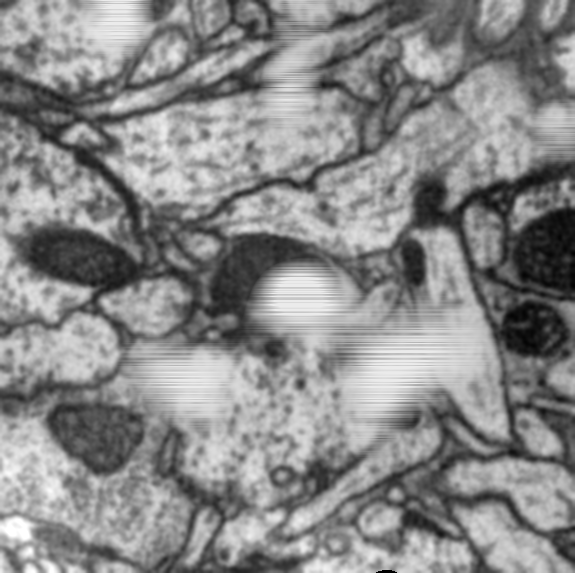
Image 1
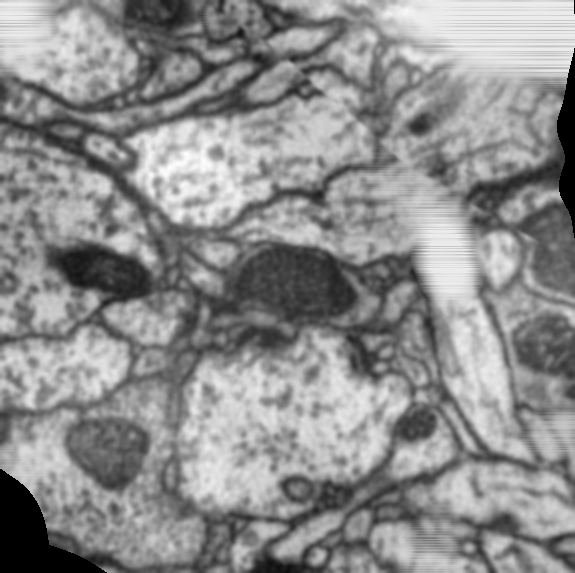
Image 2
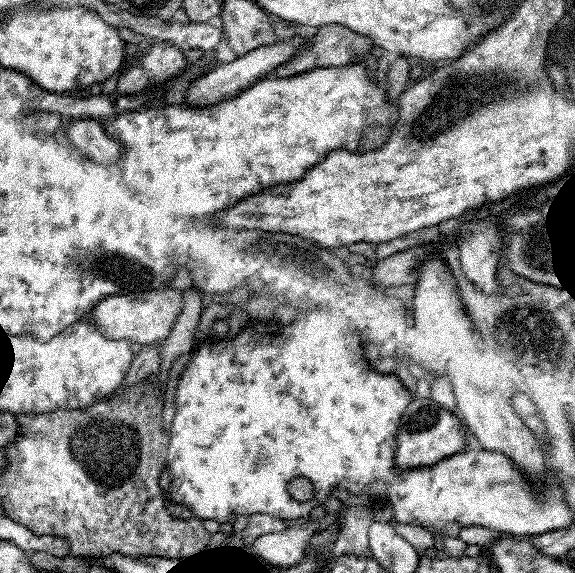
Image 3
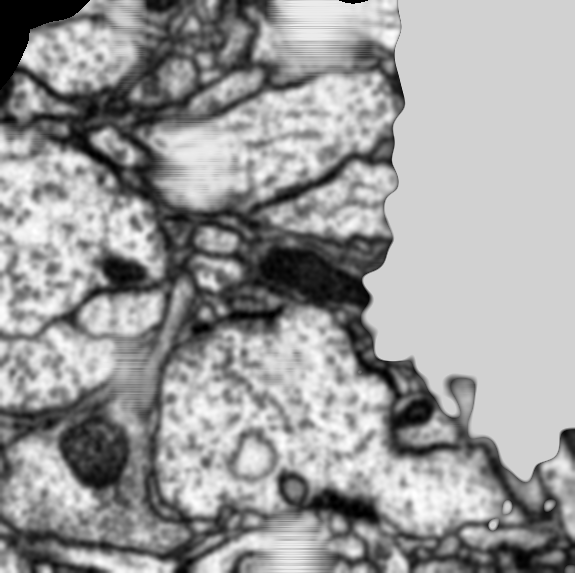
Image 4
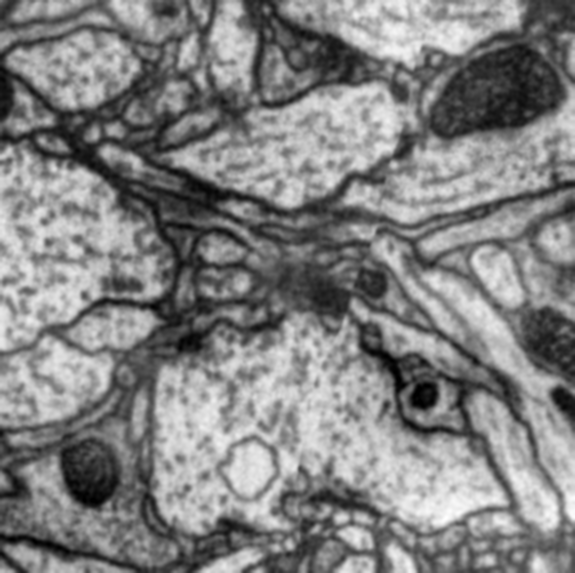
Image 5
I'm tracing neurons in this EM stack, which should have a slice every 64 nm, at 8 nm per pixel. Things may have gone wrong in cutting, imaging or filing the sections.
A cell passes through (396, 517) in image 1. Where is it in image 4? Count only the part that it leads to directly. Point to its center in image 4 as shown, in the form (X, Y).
(395, 568)

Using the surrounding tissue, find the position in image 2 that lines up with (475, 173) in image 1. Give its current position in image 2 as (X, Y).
(465, 164)

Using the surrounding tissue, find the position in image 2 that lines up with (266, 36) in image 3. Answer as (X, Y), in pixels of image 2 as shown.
(266, 32)

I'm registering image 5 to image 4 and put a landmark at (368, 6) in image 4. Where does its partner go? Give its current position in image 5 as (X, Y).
(365, 19)

